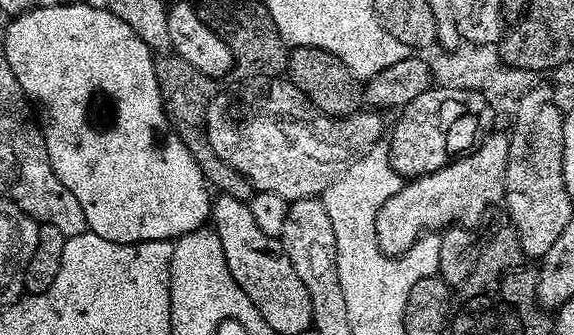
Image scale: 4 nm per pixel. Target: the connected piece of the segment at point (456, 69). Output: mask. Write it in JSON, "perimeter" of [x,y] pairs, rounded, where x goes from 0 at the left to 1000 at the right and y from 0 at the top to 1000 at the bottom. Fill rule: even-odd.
{"perimeter":[[[808,125],[794,152],[761,146],[742,161],[742,182],[749,200],[751,233],[760,257],[782,266],[810,266],[829,272],[847,290],[848,310],[864,337],[894,337],[915,290],[915,278],[929,257],[923,221],[899,200],[889,200],[876,185],[869,164],[868,137],[831,134]]]}

